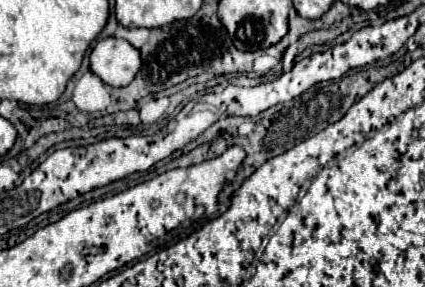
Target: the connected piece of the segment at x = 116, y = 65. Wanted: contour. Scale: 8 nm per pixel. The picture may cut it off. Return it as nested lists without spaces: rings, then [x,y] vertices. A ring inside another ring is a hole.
[[[102,38],[90,52],[90,70],[108,86],[128,86],[140,64],[140,52],[124,38]]]

